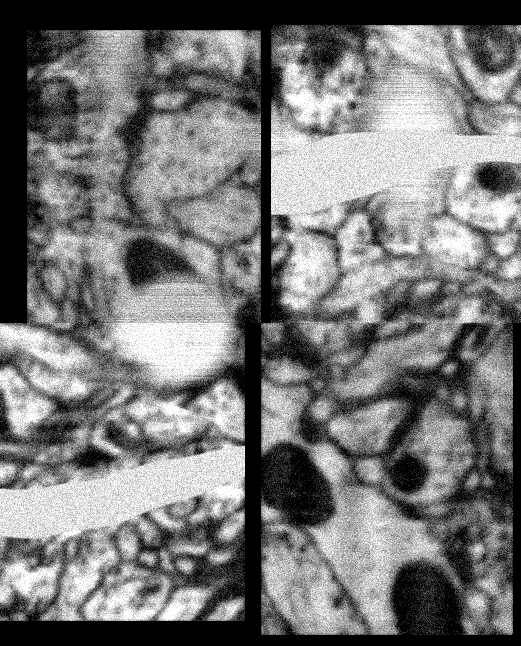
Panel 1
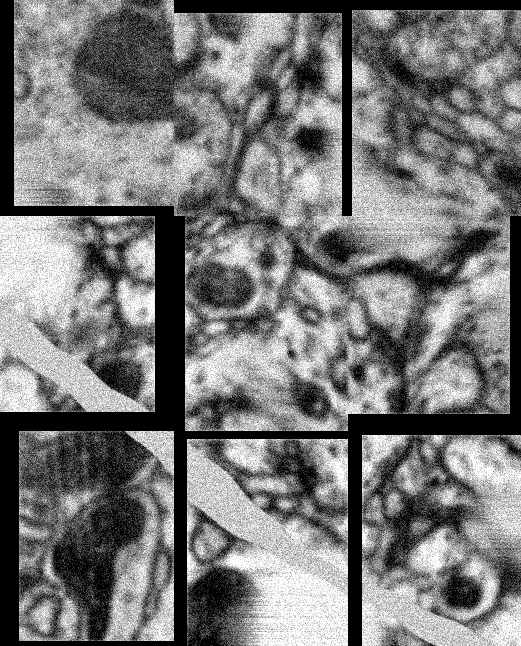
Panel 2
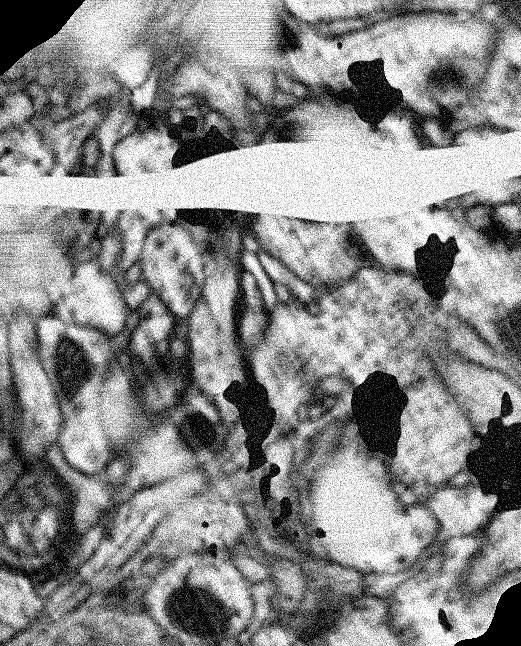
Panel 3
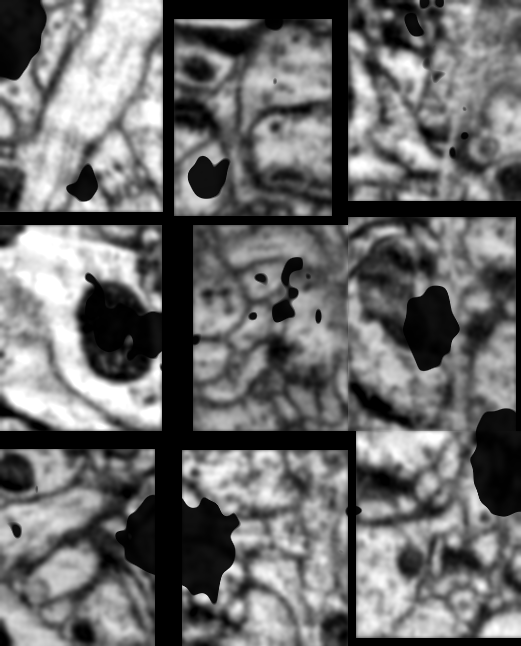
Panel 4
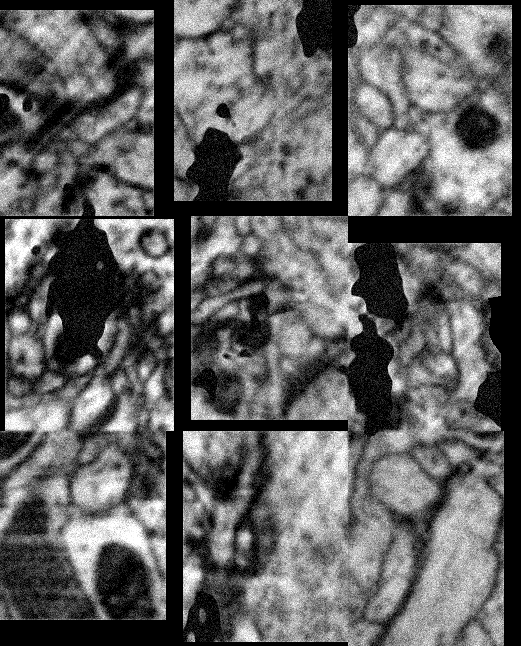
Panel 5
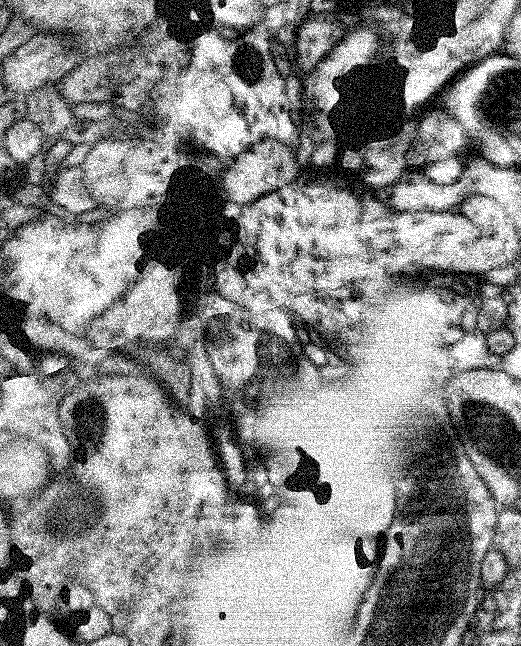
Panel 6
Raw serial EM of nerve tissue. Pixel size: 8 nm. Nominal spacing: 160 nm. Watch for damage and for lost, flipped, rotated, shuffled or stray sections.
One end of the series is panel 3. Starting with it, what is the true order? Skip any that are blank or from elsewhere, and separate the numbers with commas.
3, 1, 4, 5, 6, 2

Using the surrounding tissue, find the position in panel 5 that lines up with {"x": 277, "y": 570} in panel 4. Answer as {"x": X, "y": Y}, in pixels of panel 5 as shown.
{"x": 240, "y": 179}

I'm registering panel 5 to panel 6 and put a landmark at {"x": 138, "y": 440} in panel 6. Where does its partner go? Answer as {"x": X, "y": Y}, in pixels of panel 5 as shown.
{"x": 324, "y": 455}

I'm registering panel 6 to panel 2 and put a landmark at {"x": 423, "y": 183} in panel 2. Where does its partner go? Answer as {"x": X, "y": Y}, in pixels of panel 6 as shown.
{"x": 103, "y": 205}

